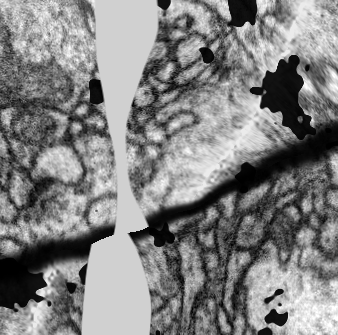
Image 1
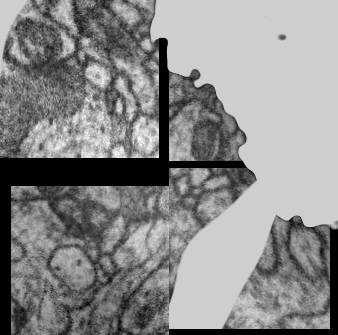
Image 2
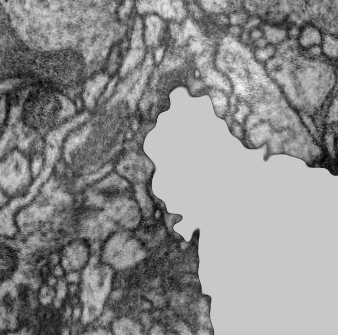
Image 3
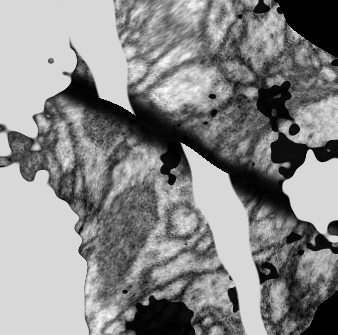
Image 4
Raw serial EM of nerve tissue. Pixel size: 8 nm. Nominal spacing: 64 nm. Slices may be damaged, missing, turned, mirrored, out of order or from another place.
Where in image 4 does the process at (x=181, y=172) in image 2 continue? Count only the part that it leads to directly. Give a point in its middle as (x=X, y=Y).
(x=136, y=17)

